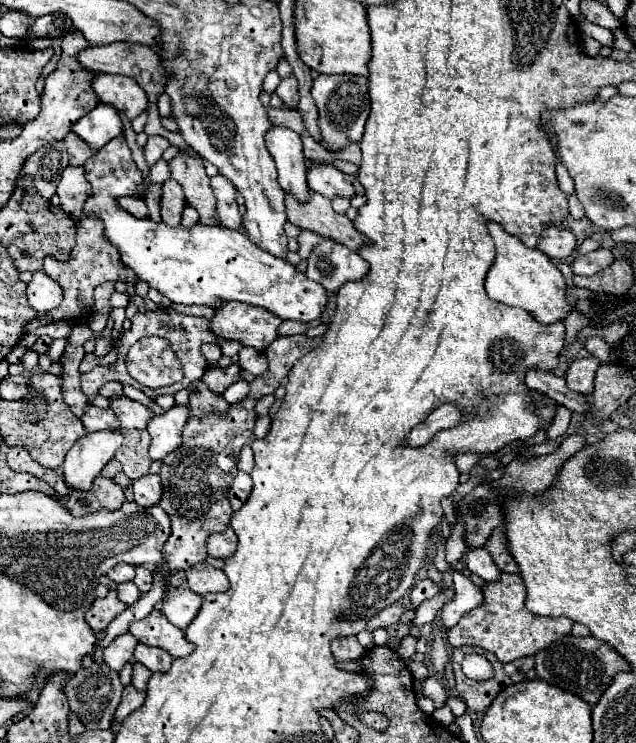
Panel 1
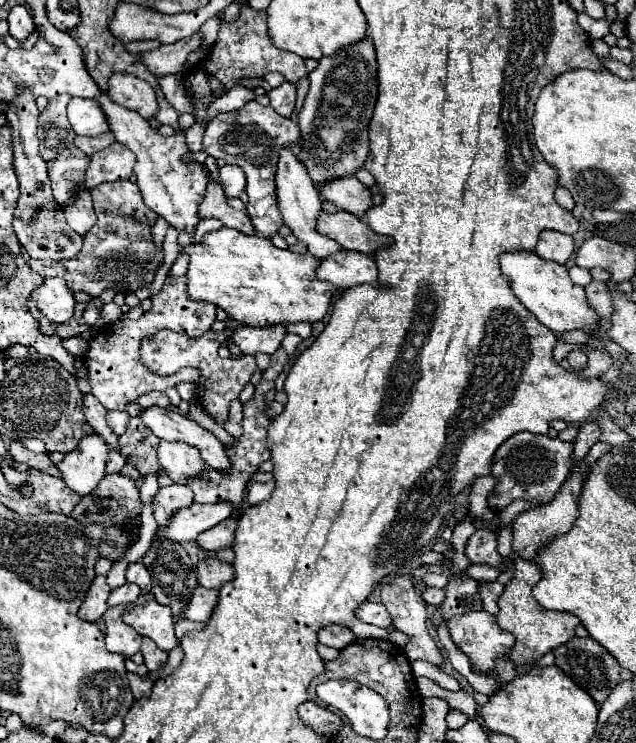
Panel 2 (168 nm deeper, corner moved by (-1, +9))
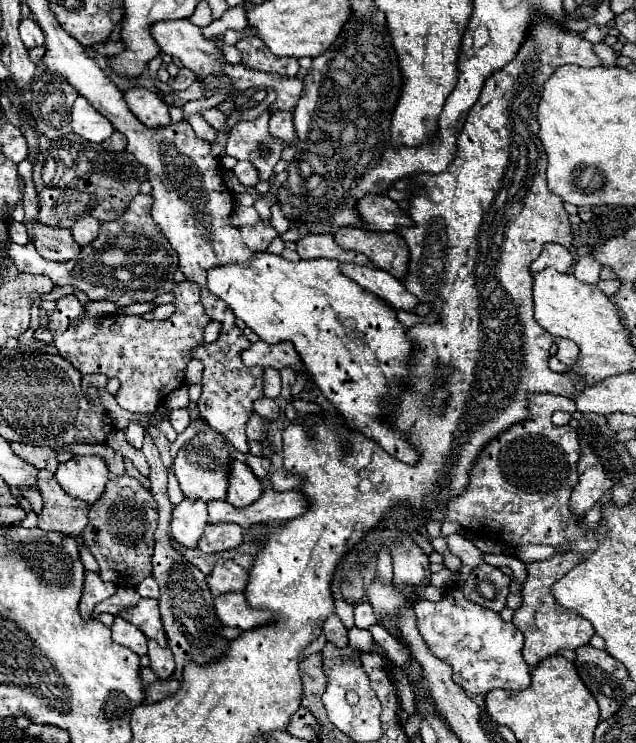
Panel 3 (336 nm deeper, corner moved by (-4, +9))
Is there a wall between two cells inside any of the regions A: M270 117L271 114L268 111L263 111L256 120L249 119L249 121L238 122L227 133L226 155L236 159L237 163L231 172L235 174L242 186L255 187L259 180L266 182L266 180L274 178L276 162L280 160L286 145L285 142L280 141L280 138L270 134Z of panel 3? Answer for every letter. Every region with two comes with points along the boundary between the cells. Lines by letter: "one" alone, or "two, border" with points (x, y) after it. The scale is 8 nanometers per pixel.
A: two, border (237, 161), (248, 161), (255, 169), (259, 179)

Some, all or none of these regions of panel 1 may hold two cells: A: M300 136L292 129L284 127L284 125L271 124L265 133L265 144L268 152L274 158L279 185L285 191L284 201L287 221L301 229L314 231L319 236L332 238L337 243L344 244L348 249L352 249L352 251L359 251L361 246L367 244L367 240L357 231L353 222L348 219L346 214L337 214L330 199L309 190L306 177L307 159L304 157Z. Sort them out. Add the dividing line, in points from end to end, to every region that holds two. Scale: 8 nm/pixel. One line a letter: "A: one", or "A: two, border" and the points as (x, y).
A: two, border (309, 190), (307, 198), (303, 201), (285, 192)

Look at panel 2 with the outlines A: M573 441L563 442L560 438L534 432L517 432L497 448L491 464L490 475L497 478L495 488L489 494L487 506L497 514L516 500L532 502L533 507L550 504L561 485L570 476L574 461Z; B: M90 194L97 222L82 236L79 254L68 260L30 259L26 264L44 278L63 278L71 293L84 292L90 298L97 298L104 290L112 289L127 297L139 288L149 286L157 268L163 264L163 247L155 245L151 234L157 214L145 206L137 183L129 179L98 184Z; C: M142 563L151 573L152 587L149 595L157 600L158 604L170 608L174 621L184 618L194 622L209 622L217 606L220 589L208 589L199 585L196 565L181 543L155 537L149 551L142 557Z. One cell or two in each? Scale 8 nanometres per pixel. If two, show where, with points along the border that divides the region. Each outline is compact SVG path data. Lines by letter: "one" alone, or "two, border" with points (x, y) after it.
A: one
B: one
C: two, border (198, 584), (183, 607), (181, 614), (183, 617)

